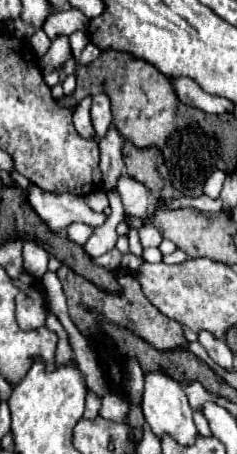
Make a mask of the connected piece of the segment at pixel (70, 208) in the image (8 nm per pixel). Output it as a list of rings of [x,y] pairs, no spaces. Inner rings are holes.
[[[32,187],[28,191],[28,201],[52,231],[62,231],[74,221],[82,221],[92,227],[104,225],[106,221],[106,215],[92,211],[80,195],[50,193],[40,187]]]

